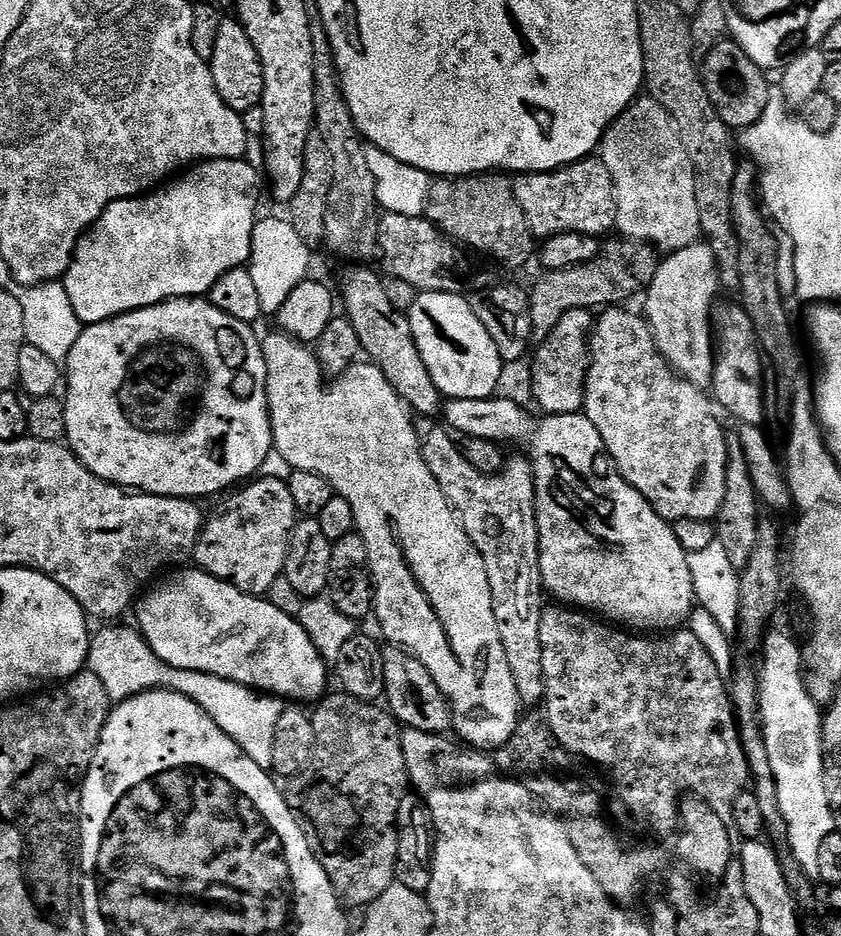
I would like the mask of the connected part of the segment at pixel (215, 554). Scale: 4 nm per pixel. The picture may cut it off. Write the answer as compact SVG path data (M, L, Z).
M272 476L260 479L245 483L217 516L207 517L196 544L194 564L200 571L225 580L247 596L264 598L270 586L284 575L288 544L298 523L298 513L287 479L275 480Z

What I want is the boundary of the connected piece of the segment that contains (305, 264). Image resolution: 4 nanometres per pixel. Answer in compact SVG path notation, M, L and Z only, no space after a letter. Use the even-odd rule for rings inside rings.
M280 218L259 219L252 235L251 258L248 269L254 278L258 298L265 315L274 316L279 313L286 299L307 279L310 268L312 250L308 244L302 242L298 232L294 230L291 221Z

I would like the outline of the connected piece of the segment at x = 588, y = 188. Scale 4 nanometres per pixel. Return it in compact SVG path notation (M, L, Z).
M589 158L568 164L554 172L525 172L512 180L512 189L526 214L532 235L547 238L554 234L577 232L597 238L616 227L616 191L603 160Z

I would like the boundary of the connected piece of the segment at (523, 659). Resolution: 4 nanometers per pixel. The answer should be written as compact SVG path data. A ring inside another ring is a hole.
M432 418L415 421L422 458L426 466L430 466L430 474L434 474L438 486L442 486L442 494L446 494L455 508L470 542L474 542L478 554L482 554L482 562L486 562L494 618L498 622L502 650L506 650L506 662L510 662L510 674L514 674L520 703L539 705L544 699L540 616L546 607L546 596L540 573L540 535L532 462L527 458L509 459L497 476L482 474L466 462L461 445L452 441L453 433L447 427L439 428L436 423Z

